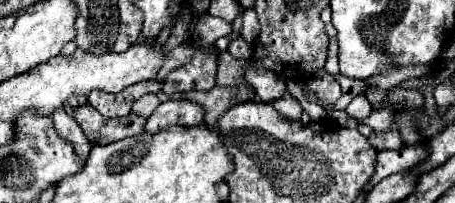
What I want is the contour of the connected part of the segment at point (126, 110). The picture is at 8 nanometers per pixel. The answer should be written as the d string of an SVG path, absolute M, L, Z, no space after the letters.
M141 81L137 85L131 85L123 89L121 93L105 93L105 91L91 91L87 101L93 105L103 117L125 117L131 113L133 101L147 93L157 93L163 89L163 83L159 81Z

